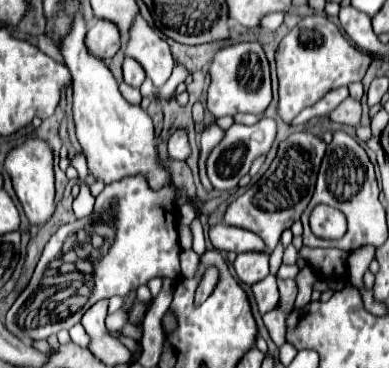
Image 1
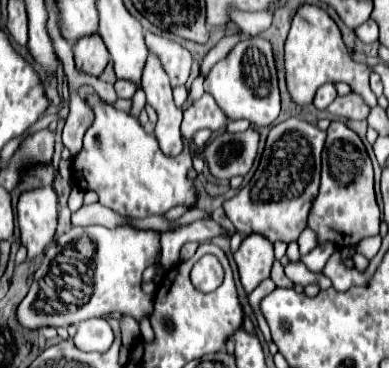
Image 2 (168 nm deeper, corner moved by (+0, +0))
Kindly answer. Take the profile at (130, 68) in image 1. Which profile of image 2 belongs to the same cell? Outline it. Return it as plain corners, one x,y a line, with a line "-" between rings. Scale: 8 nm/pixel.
117,81
115,83
115,93
119,99
131,99
135,91
137,91
137,87
133,87
129,81

